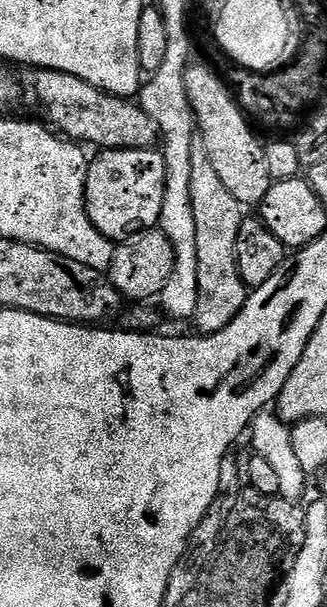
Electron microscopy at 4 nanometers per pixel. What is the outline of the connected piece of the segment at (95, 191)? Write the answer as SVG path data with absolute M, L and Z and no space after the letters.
M158 149L150 150L103 150L90 159L85 180L85 204L93 228L118 244L140 234L143 230L158 227L161 216L161 200L165 200L165 160Z

